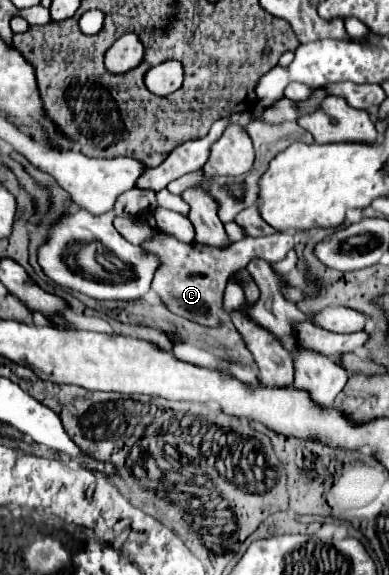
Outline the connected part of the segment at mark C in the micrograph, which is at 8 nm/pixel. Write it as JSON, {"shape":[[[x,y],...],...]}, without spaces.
{"shape":[[[155,232],[153,238],[141,244],[147,254],[159,258],[159,266],[155,270],[151,290],[159,294],[163,306],[175,316],[187,318],[201,326],[221,326],[221,310],[223,310],[223,290],[229,276],[245,268],[253,258],[263,258],[267,262],[279,262],[293,248],[293,236],[289,232],[277,232],[263,238],[243,238],[233,242],[229,250],[211,248],[199,242],[181,242],[171,234]]]}

